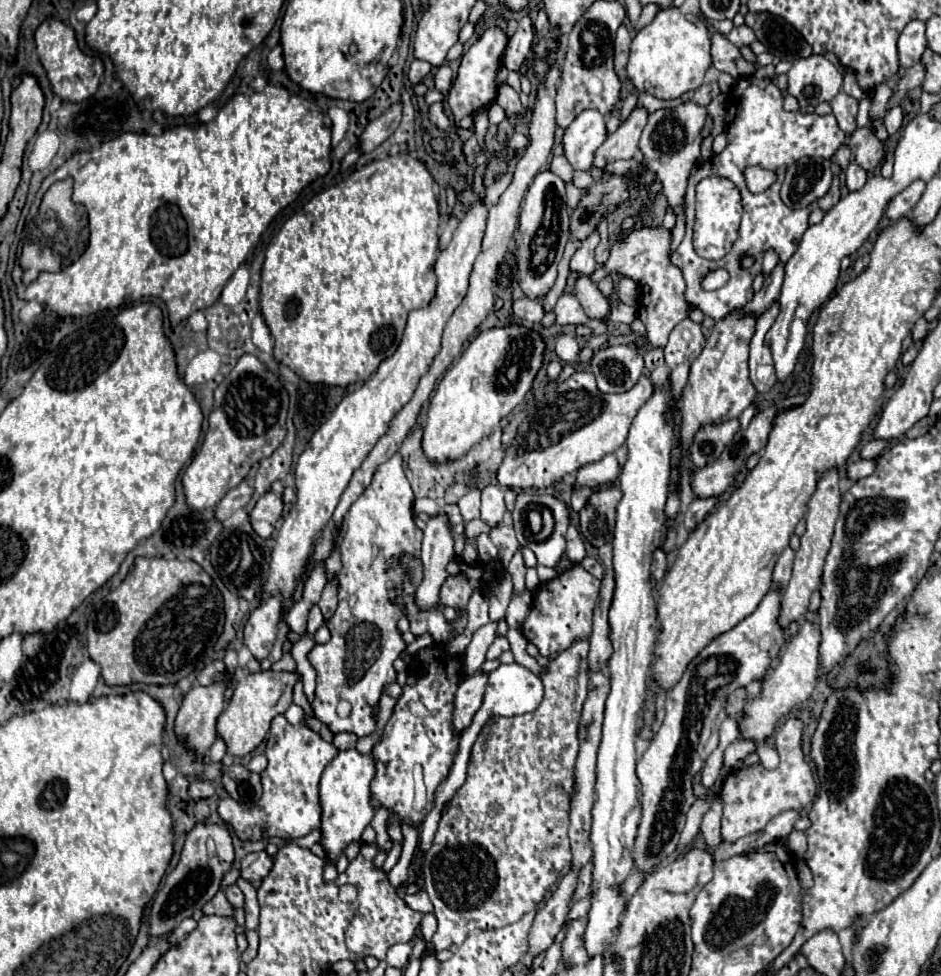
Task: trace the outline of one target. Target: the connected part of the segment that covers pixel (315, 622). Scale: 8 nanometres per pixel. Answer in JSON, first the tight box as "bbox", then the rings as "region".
{"bbox":[307,607,325,633],"region":[[[311,607],[311,611],[309,611],[309,621],[307,621],[307,631],[309,631],[309,633],[315,633],[323,623],[325,623],[325,621],[323,621],[321,609],[319,609],[319,607]]]}

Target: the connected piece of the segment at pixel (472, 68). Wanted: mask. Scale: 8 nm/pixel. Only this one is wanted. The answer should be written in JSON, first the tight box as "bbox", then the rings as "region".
{"bbox":[449,29,507,123],"region":[[[489,29],[485,31],[479,41],[475,45],[471,45],[471,49],[463,55],[461,65],[459,65],[459,73],[455,83],[449,89],[449,107],[455,115],[455,121],[459,123],[463,115],[475,113],[477,109],[481,109],[483,105],[491,103],[497,95],[497,81],[495,81],[495,73],[501,65],[501,57],[503,51],[507,47],[507,35],[501,29]]]}

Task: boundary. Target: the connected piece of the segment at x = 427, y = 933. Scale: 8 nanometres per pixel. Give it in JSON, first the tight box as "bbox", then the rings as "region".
{"bbox":[421,915,437,941],"region":[[[425,915],[421,921],[421,931],[423,931],[423,939],[429,941],[437,931],[437,919],[433,915]]]}

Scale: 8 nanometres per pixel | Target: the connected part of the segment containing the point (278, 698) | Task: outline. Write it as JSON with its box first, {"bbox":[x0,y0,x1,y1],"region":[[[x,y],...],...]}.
{"bbox":[217,669,299,757],"region":[[[273,669],[237,679],[233,697],[217,723],[217,731],[227,743],[227,753],[243,757],[247,753],[253,753],[257,745],[263,743],[263,739],[267,737],[267,731],[271,729],[271,721],[277,715],[283,715],[287,707],[293,703],[291,695],[297,679],[299,679],[297,673],[283,673],[283,671],[277,673]]]}

